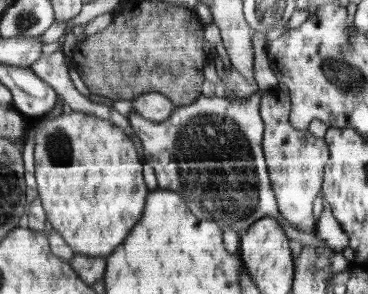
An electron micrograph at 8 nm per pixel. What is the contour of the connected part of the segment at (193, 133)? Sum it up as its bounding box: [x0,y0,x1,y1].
[129,31,325,248]

